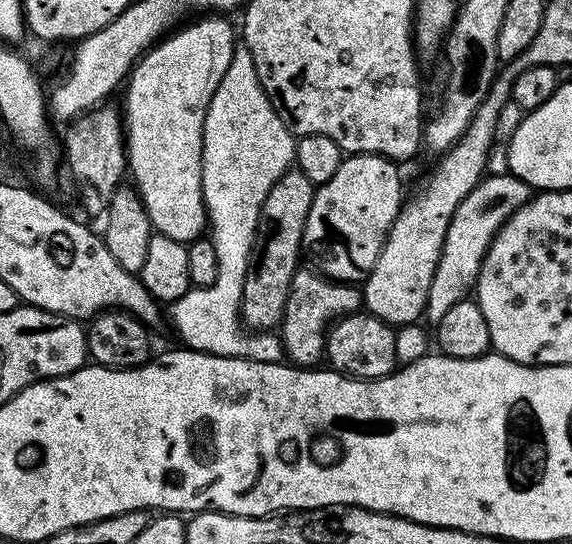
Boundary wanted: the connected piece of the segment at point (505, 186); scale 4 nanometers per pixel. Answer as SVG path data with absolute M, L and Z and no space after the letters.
M488 174L479 180L469 197L457 205L453 213L453 221L449 221L449 233L445 233L445 245L441 249L441 261L437 261L437 269L433 273L433 285L429 285L426 318L432 324L439 323L445 312L453 309L457 301L468 298L472 294L479 270L483 264L485 253L493 241L493 237L509 221L509 217L521 205L525 205L533 194L533 188L516 175Z

